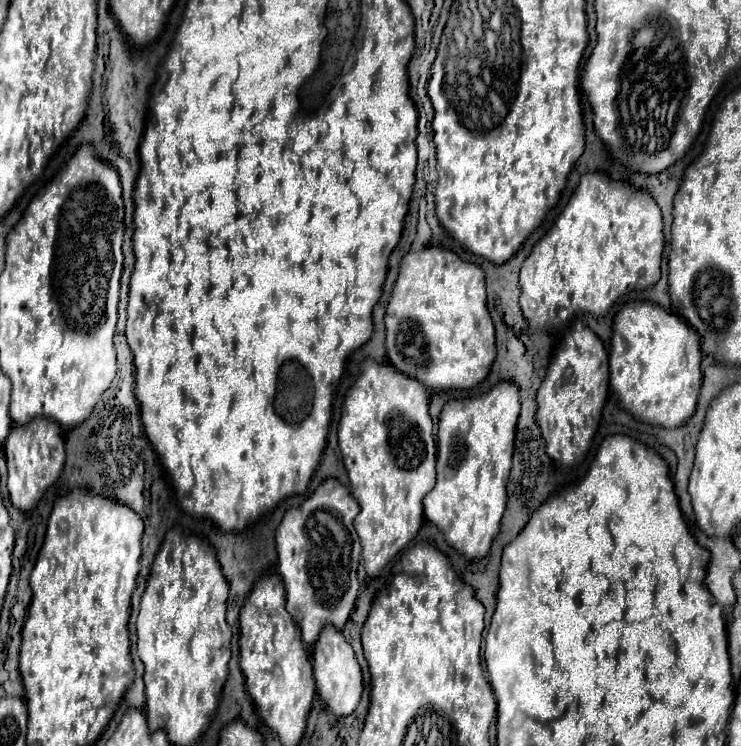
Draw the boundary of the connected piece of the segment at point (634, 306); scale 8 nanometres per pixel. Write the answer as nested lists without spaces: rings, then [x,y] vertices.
[[[646,301],[628,303],[614,319],[610,347],[610,387],[622,409],[642,423],[676,429],[696,411],[702,385],[698,333],[674,313]]]

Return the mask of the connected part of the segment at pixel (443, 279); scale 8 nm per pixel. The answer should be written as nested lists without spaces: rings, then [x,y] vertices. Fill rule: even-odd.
[[[440,245],[408,253],[402,259],[400,275],[386,307],[386,351],[396,371],[420,381],[428,391],[440,393],[448,389],[472,389],[480,385],[496,357],[494,323],[486,307],[486,283],[478,265],[462,261],[454,251]]]

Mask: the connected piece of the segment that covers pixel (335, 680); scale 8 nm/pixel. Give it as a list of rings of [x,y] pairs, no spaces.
[[[326,625],[322,629],[320,639],[314,645],[312,663],[314,663],[316,691],[322,697],[322,701],[338,717],[350,715],[358,707],[358,703],[360,703],[360,695],[362,695],[362,669],[358,665],[358,659],[356,659],[354,651],[352,651],[350,643],[344,639],[344,635],[336,627]]]

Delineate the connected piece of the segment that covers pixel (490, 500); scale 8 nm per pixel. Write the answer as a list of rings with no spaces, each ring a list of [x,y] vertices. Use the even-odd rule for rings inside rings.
[[[500,383],[490,393],[472,399],[458,399],[446,403],[440,413],[438,429],[438,461],[436,461],[436,485],[424,497],[424,515],[446,537],[446,543],[470,561],[480,561],[488,555],[494,537],[498,535],[498,523],[506,507],[506,481],[512,467],[516,421],[520,413],[518,387],[512,383]]]

